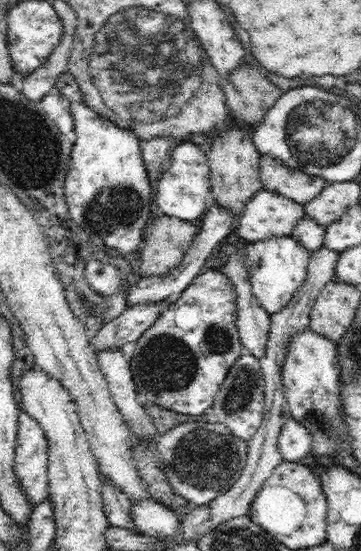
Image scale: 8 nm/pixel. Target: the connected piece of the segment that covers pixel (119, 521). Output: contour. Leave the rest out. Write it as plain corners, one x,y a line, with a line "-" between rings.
101,471
100,480
102,480
102,487
100,487
102,503
110,525
126,527
134,532
134,520
130,516
132,502
129,500
129,497
105,479
105,475

